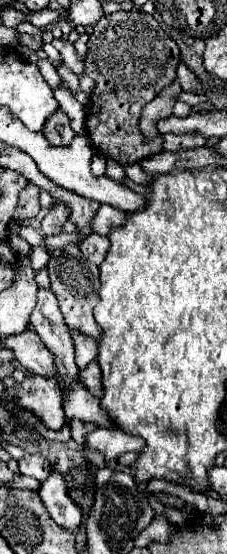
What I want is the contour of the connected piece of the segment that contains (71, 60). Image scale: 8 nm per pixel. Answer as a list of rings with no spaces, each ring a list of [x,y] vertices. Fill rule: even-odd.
[[[54,38],[52,44],[54,44],[54,48],[62,54],[64,64],[66,64],[68,68],[72,68],[72,72],[76,72],[76,74],[82,74],[82,72],[84,72],[84,62],[78,58],[74,46],[72,46],[66,38]]]

